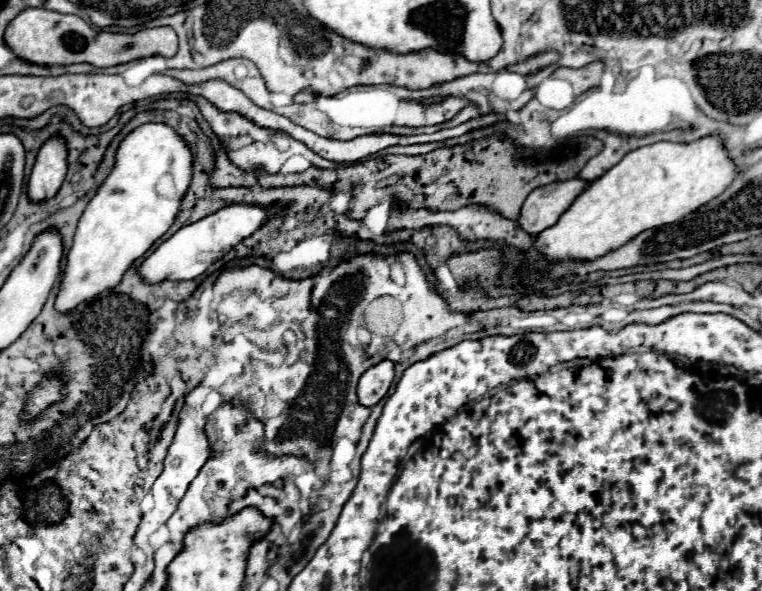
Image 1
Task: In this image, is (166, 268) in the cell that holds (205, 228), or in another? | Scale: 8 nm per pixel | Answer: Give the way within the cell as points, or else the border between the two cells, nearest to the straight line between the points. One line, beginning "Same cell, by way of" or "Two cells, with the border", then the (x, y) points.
Same cell, by way of (182, 251)

